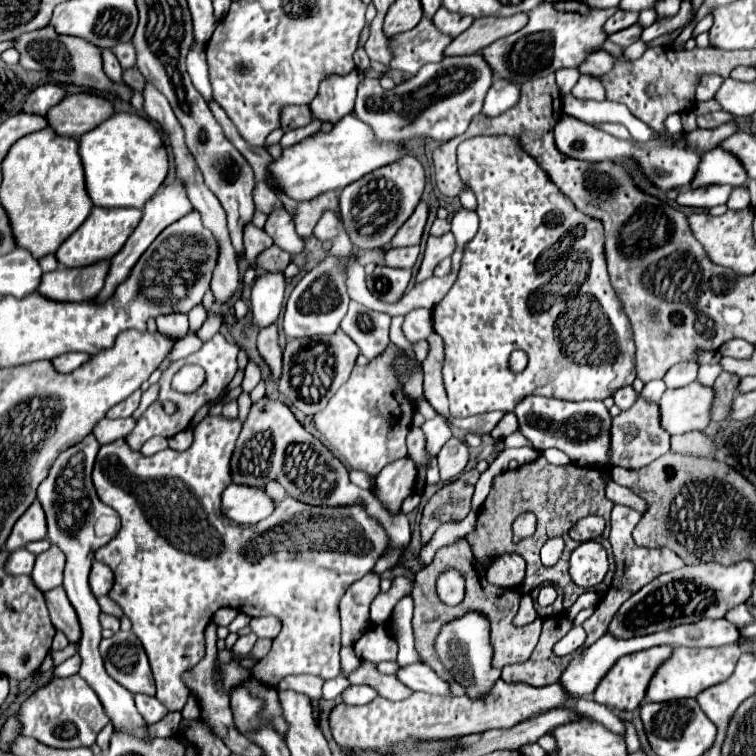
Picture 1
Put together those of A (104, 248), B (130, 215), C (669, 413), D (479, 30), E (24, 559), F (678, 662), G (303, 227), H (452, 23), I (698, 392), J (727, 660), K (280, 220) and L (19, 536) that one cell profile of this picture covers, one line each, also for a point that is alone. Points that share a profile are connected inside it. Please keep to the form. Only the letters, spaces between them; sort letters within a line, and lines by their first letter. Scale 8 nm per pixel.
A B
C I
D
E
F J
G
H
K
L

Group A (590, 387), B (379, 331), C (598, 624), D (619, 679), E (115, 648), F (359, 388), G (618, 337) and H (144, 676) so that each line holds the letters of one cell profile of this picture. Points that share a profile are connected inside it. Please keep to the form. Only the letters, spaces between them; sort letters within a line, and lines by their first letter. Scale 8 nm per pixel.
A G
B
C
D
E H
F

